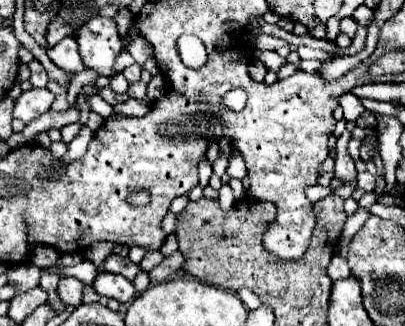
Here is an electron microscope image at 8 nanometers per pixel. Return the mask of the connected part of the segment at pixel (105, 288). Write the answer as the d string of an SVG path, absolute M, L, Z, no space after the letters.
M98 272L96 280L92 282L92 288L96 290L96 294L106 296L106 298L114 298L118 302L132 302L136 298L134 284L120 274Z

